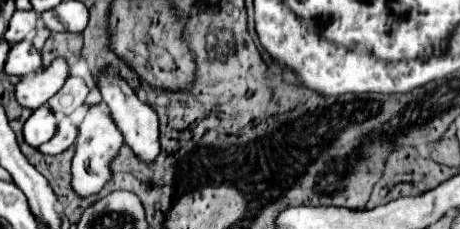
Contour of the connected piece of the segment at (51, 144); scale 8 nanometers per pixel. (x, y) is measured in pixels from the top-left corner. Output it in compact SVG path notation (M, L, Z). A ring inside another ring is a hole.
M66 116L66 118L62 118L60 122L58 122L58 130L56 130L56 134L54 134L54 140L48 140L48 142L44 142L44 144L40 144L38 146L38 152L42 152L42 154L60 154L60 152L64 152L64 150L68 150L72 144L74 144L74 136L78 134L78 130L76 130L76 126L72 124L72 120Z

